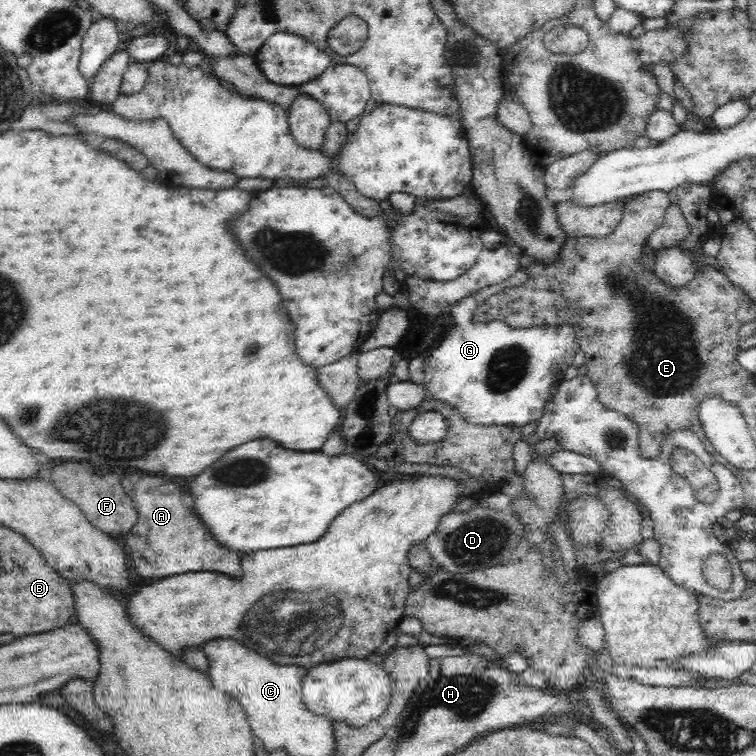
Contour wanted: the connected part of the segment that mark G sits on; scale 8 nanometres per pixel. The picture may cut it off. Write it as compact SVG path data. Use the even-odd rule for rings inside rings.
M517 267L516 274L508 280L484 286L454 304L447 311L450 318L453 318L453 325L448 326L444 338L424 361L423 384L430 397L452 404L462 414L462 418L472 424L521 427L536 422L548 406L546 398L551 395L552 388L564 379L566 369L572 366L574 356L581 350L575 330L570 325L510 328L503 321L489 320L488 324L480 324L474 320L475 310L483 301L488 300L489 296L501 293L508 287L518 287L528 279L527 268Z

